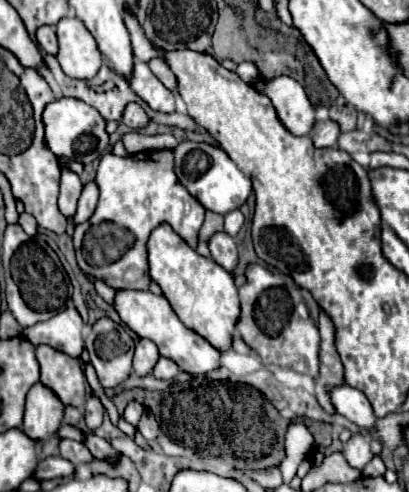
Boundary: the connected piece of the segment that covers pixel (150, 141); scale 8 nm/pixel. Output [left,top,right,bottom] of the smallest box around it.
[122,130,180,154]

